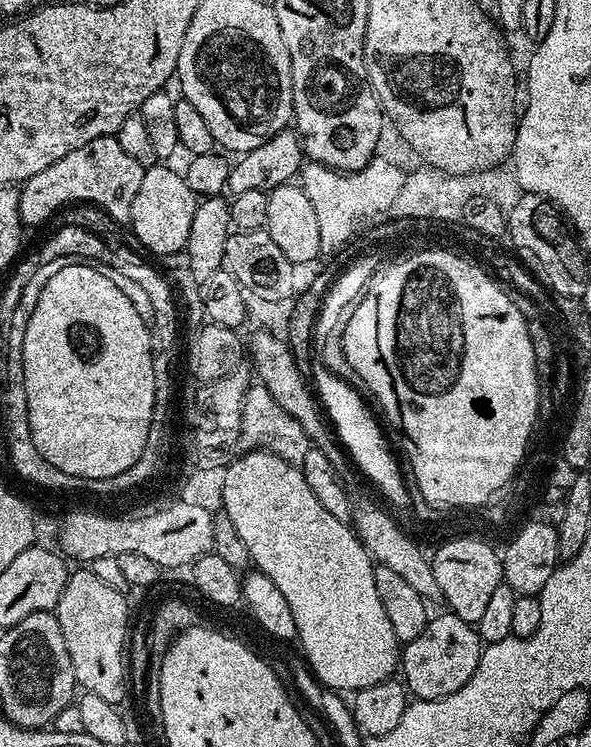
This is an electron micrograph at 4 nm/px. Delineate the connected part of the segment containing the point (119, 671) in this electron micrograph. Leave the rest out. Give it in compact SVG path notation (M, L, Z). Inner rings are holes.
M91 570L73 571L62 590L62 598L56 603L55 613L58 626L62 626L62 638L66 638L66 650L70 650L70 662L74 666L76 683L84 692L99 694L106 702L117 706L123 705L124 695L130 687L129 661L126 649L129 647L130 623L128 624L128 604L125 593L106 586Z

